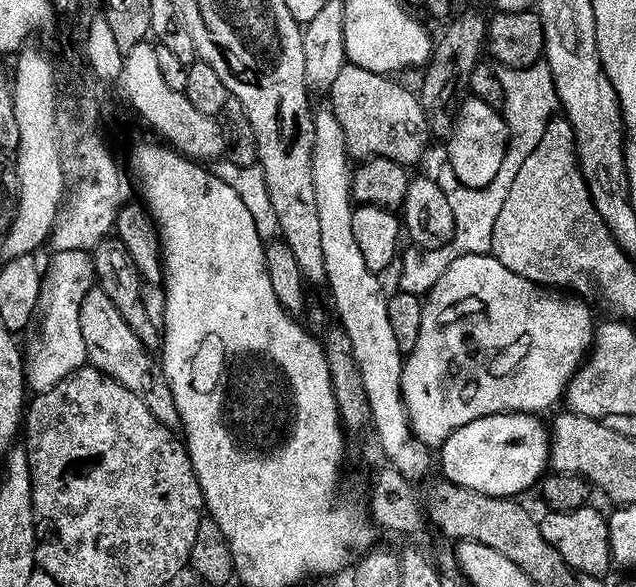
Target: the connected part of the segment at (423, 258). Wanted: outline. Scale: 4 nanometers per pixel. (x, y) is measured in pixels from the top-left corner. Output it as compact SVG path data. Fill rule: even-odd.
M545 62L516 70L515 68L498 68L498 77L504 85L506 107L504 119L506 129L510 132L510 145L504 154L504 166L500 166L500 174L492 178L492 182L483 188L469 188L456 178L456 174L449 170L443 171L443 176L437 177L438 185L444 190L448 203L452 206L452 214L456 218L454 238L440 248L423 250L421 247L411 247L411 252L401 257L402 284L401 291L413 296L425 297L448 274L452 262L461 256L488 256L494 251L492 234L496 234L496 218L500 218L500 210L504 210L504 202L508 202L508 193L520 175L524 162L528 162L531 154L536 154L536 146L544 138L544 130L553 122L560 112L556 86L552 78L552 70Z

